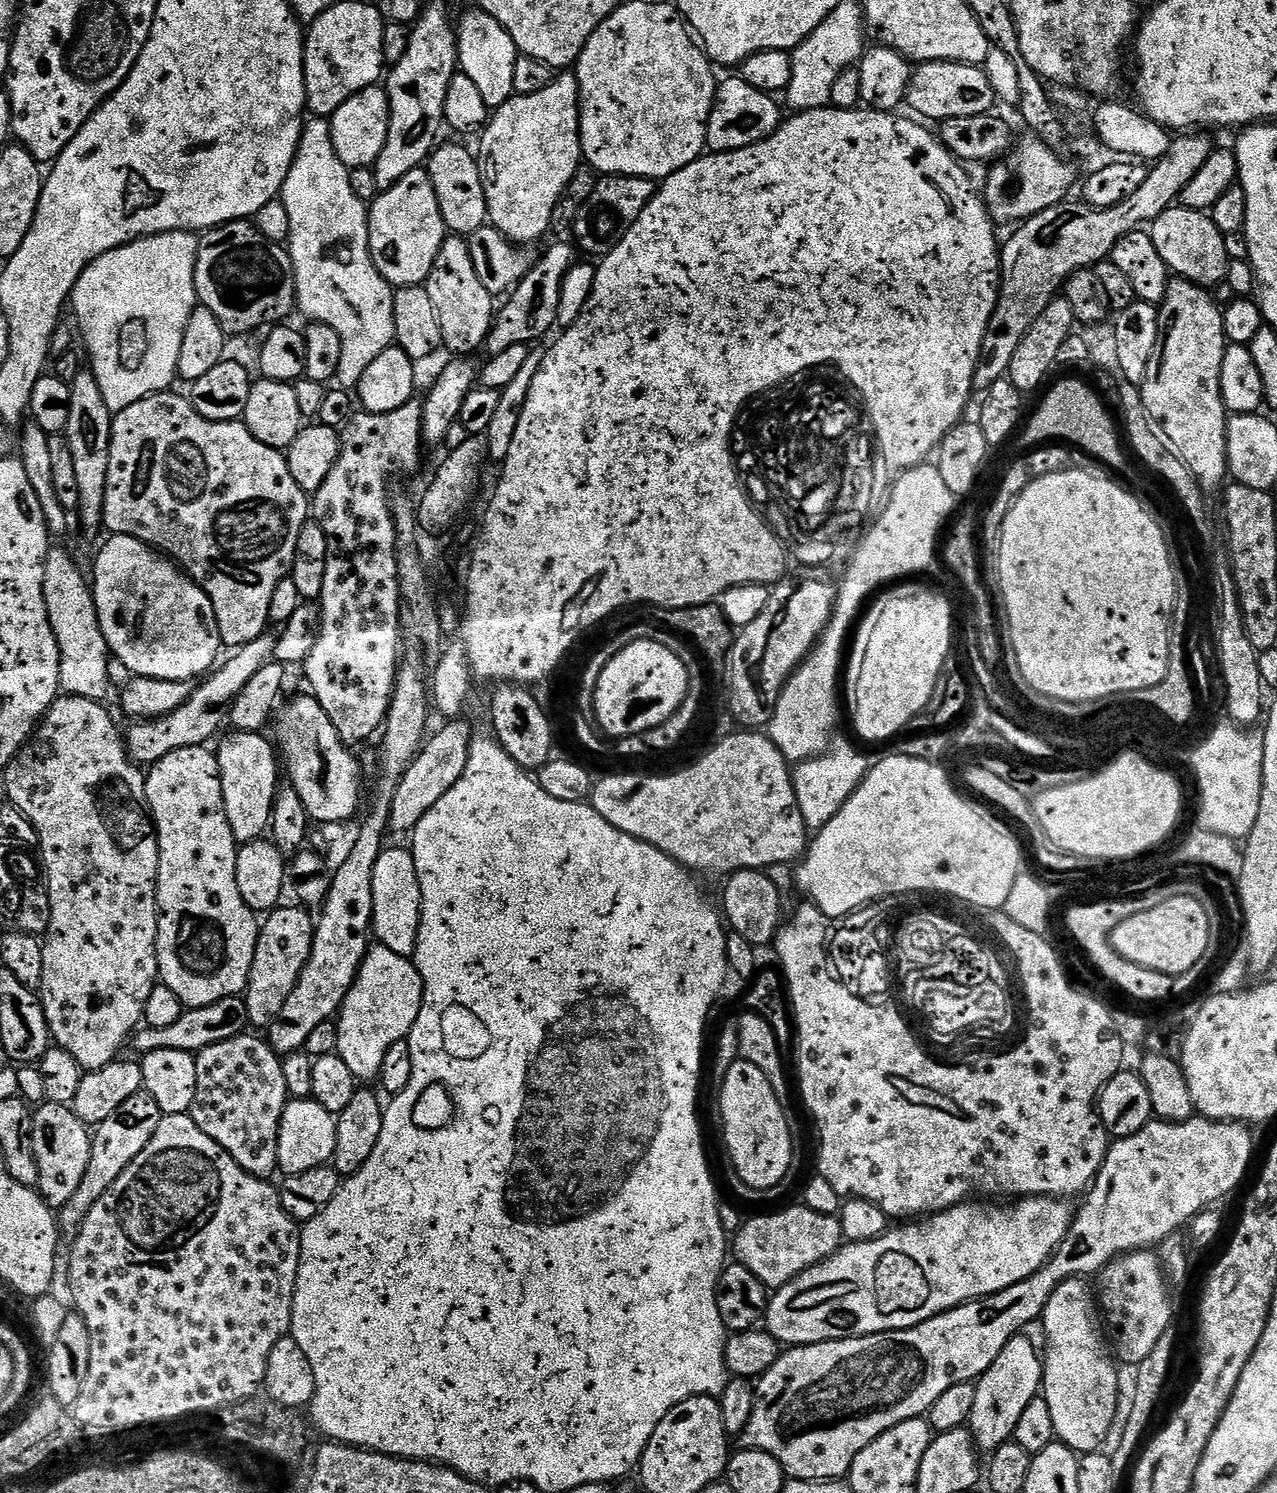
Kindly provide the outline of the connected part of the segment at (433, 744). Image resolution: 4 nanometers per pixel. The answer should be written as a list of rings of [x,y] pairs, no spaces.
[[[460,718],[449,719],[443,728],[423,741],[420,751],[412,759],[412,764],[396,787],[388,819],[388,827],[393,833],[413,832],[426,810],[430,810],[430,806],[434,806],[434,802],[438,802],[438,798],[442,798],[442,794],[446,794],[446,790],[450,790],[450,786],[454,786],[454,782],[458,782],[458,778],[462,776],[462,770],[466,768],[468,761],[470,743],[468,728],[462,721]]]

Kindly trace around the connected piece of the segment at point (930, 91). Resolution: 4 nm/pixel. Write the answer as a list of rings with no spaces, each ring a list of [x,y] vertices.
[[[925,60],[917,63],[913,67],[912,77],[908,83],[907,107],[912,107],[917,112],[915,113],[917,117],[925,116],[920,118],[925,121],[936,120],[935,122],[963,116],[977,116],[983,112],[991,113],[996,92],[992,89],[991,78],[984,71],[983,67],[975,64],[955,64],[941,60]]]

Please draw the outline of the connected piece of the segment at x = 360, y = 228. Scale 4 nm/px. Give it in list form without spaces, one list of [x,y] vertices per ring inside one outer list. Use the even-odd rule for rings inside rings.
[[[312,118],[305,123],[304,133],[298,142],[296,160],[290,166],[290,174],[286,174],[286,182],[282,186],[278,198],[286,206],[286,214],[290,214],[290,234],[286,241],[286,247],[292,256],[292,265],[296,275],[296,308],[299,311],[304,311],[309,316],[307,318],[309,321],[330,326],[330,330],[335,330],[338,333],[338,338],[342,338],[342,362],[338,362],[338,374],[335,383],[345,390],[355,389],[356,385],[360,383],[362,374],[366,374],[367,368],[370,367],[370,362],[374,362],[374,358],[378,358],[378,354],[382,354],[382,350],[393,347],[396,338],[392,306],[394,288],[384,279],[384,275],[377,270],[372,261],[370,246],[368,245],[368,208],[365,201],[360,200],[358,194],[354,194],[353,188],[350,187],[350,170],[344,165],[342,158],[338,158],[338,150],[334,150],[332,125],[327,119]]]

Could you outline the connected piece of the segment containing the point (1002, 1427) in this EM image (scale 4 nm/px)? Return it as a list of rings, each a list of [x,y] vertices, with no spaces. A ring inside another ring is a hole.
[[[1021,1334],[1006,1342],[1006,1346],[1002,1346],[1002,1354],[994,1358],[994,1366],[990,1366],[990,1370],[986,1370],[975,1381],[974,1410],[970,1410],[966,1427],[981,1453],[991,1454],[998,1445],[1009,1443],[1016,1435],[1022,1410],[1030,1406],[1035,1396],[1041,1395],[1044,1362],[1037,1345],[1035,1348],[1026,1337],[1027,1335]]]

